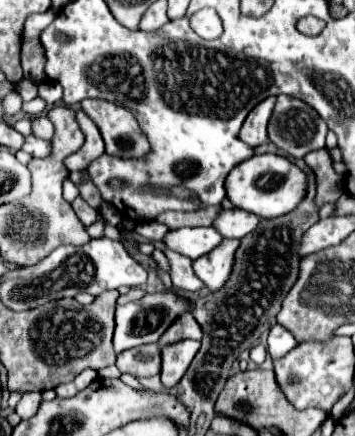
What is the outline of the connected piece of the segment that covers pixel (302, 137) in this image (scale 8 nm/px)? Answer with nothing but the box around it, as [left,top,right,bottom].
[269,95,329,157]

